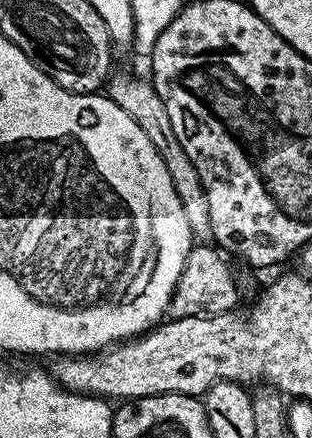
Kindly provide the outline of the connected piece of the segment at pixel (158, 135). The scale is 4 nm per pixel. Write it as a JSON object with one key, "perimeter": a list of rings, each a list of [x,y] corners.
{"perimeter":[[[110,75],[107,81],[107,95],[151,138],[151,146],[161,156],[167,166],[167,174],[171,174],[171,186],[175,186],[175,194],[179,194],[179,202],[183,206],[183,214],[187,214],[187,222],[191,226],[194,237],[205,238],[210,235],[209,215],[207,214],[207,194],[199,182],[199,174],[193,163],[187,158],[183,146],[179,146],[179,138],[175,138],[175,130],[171,130],[171,117],[167,115],[167,106],[163,106],[163,98],[153,89],[148,79],[140,80],[137,76]]]}

